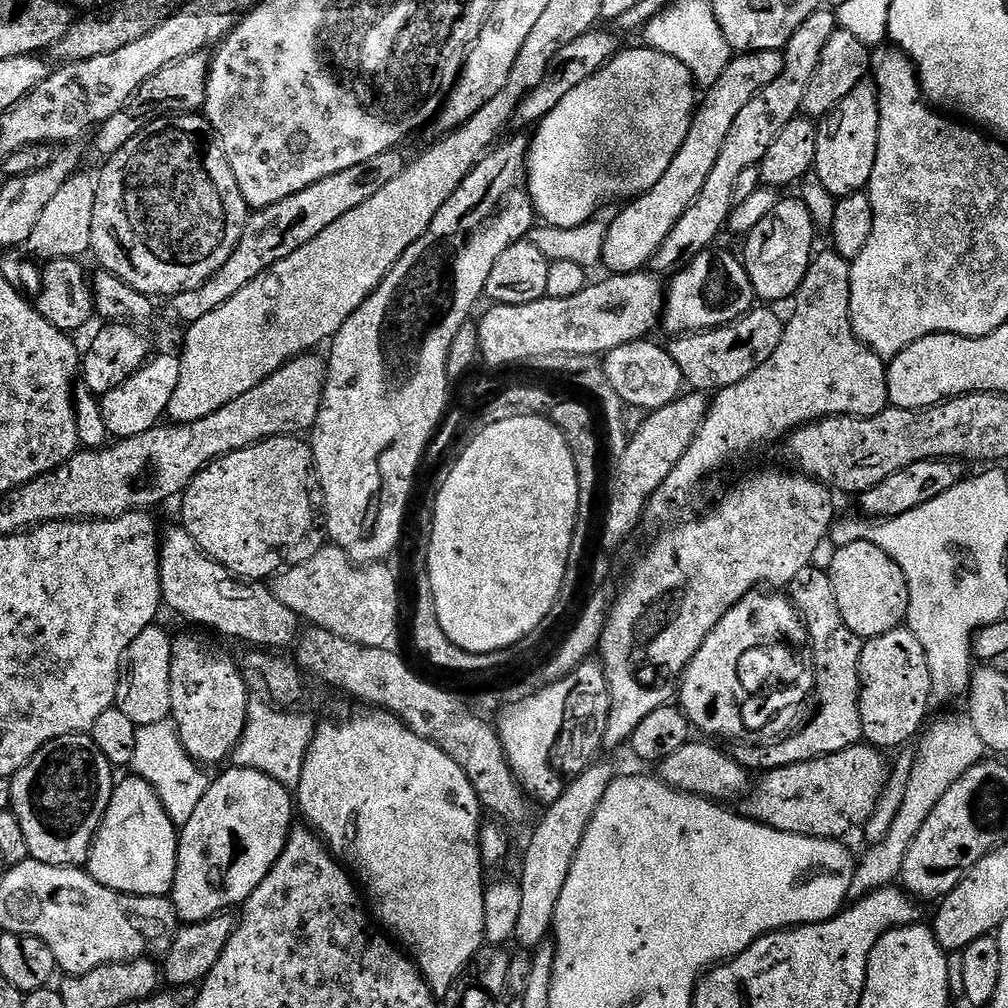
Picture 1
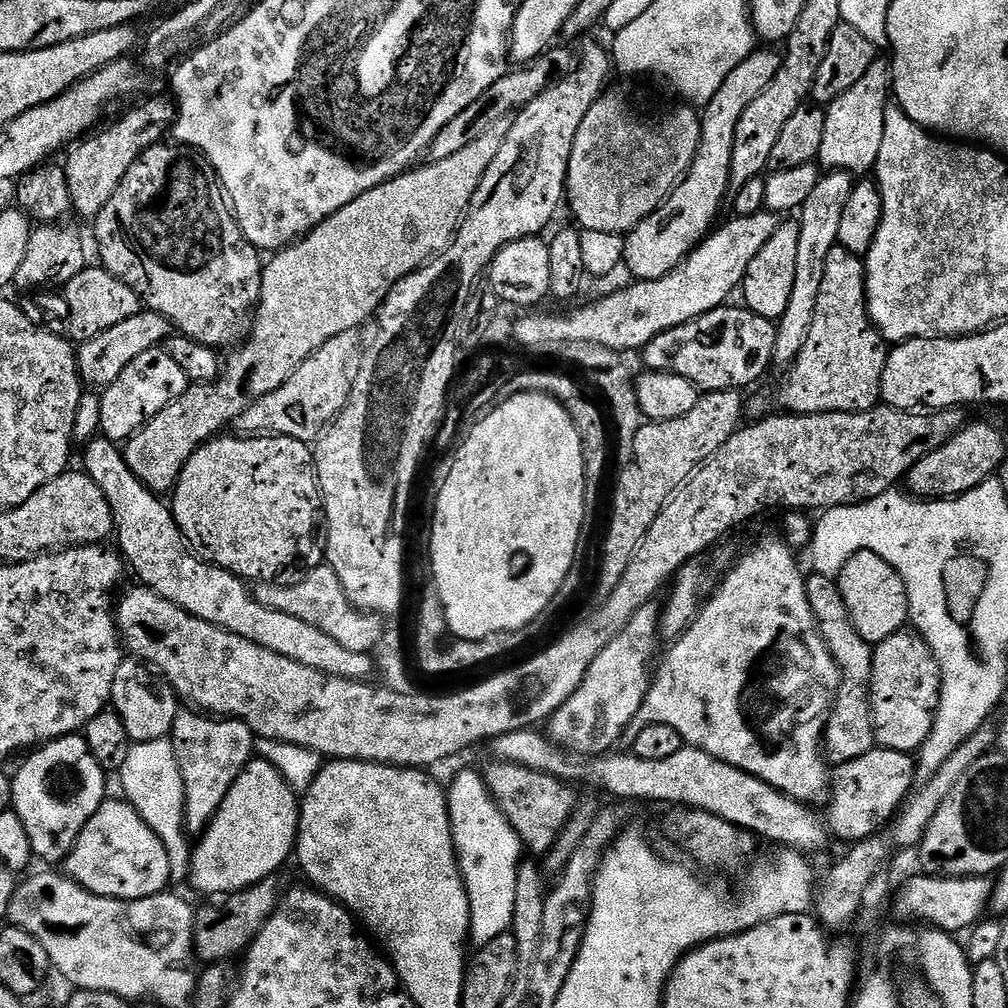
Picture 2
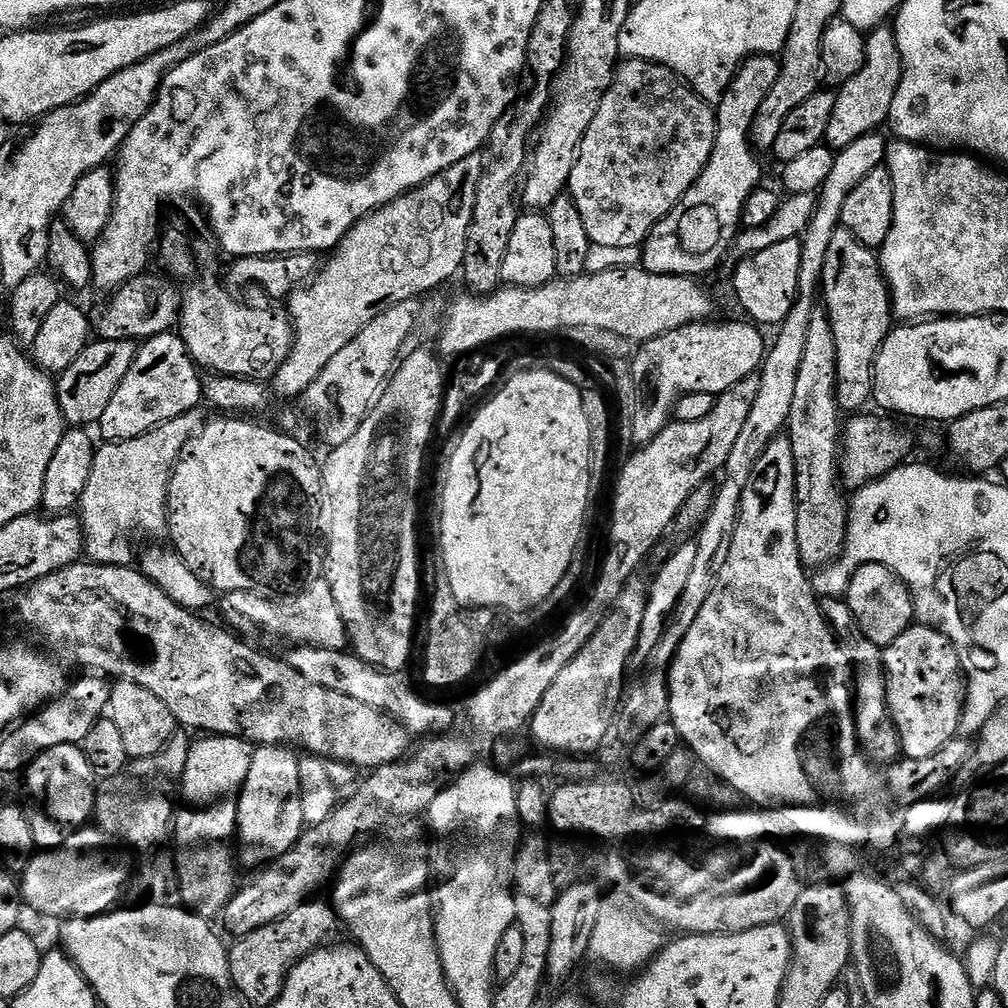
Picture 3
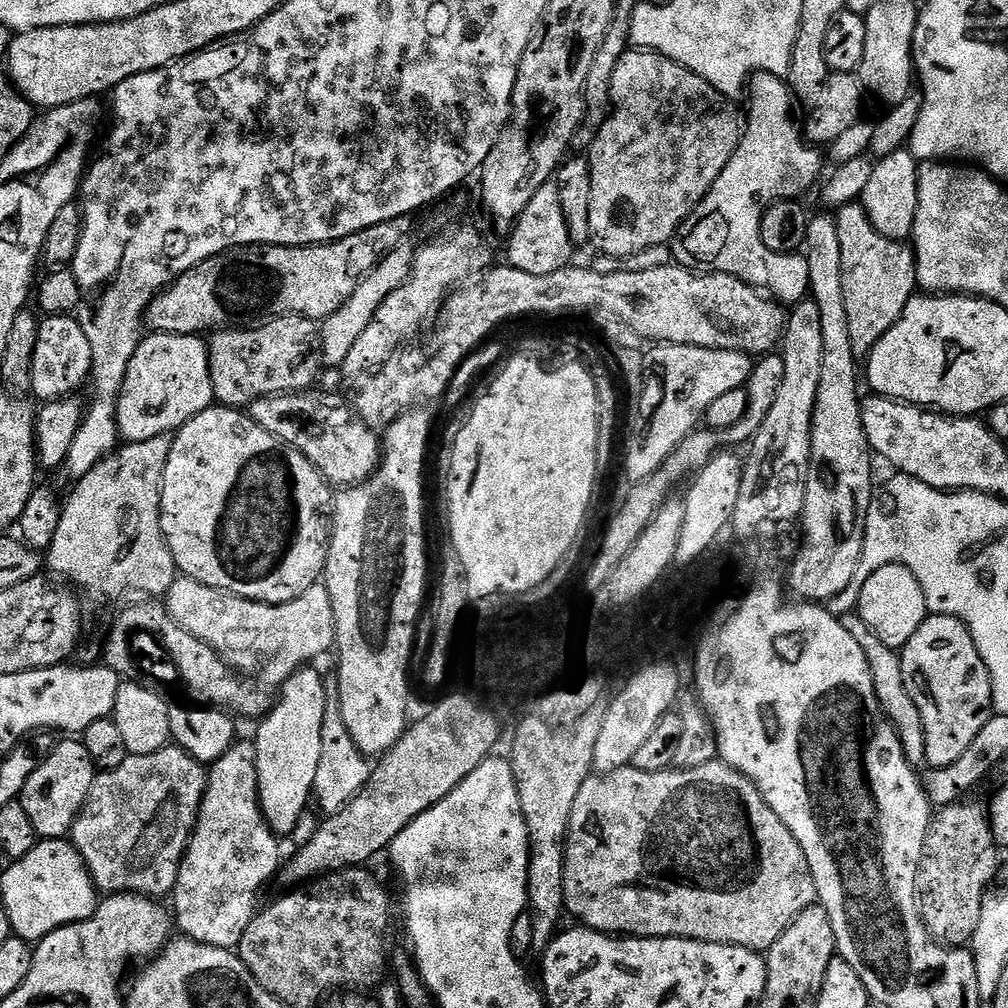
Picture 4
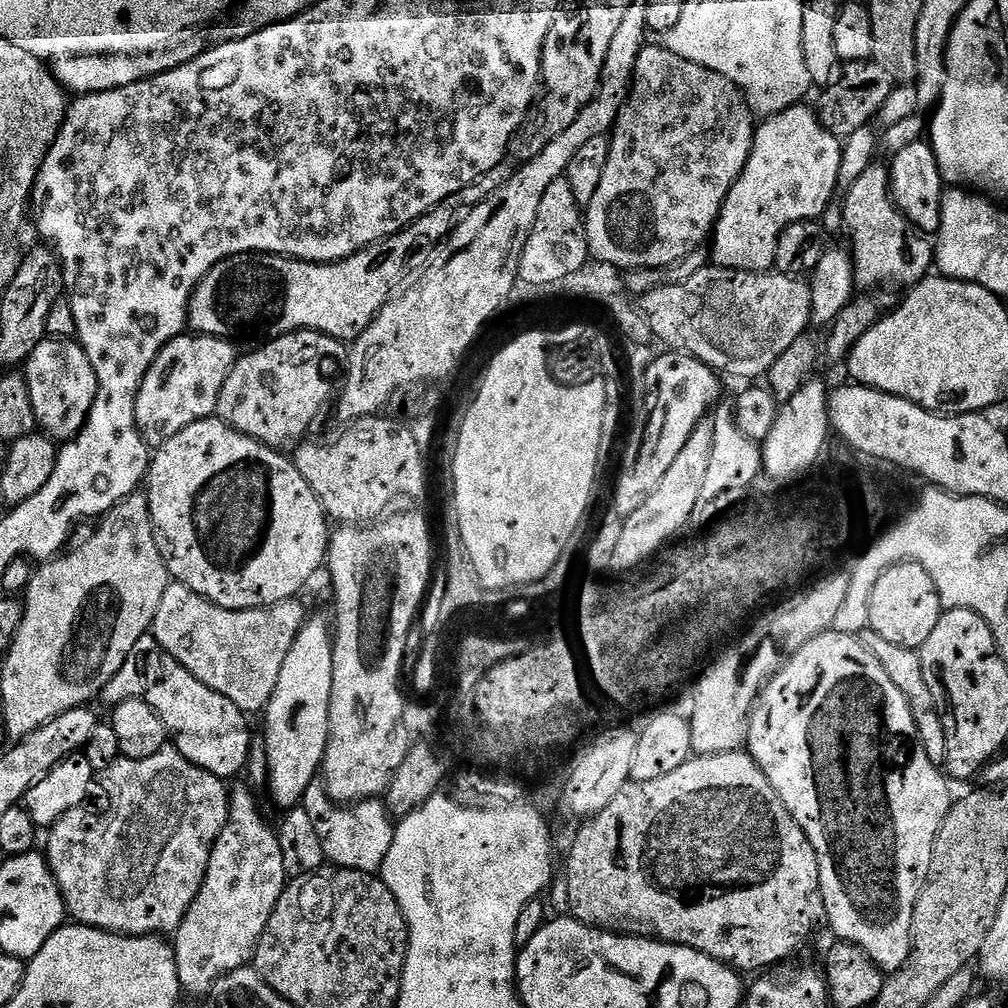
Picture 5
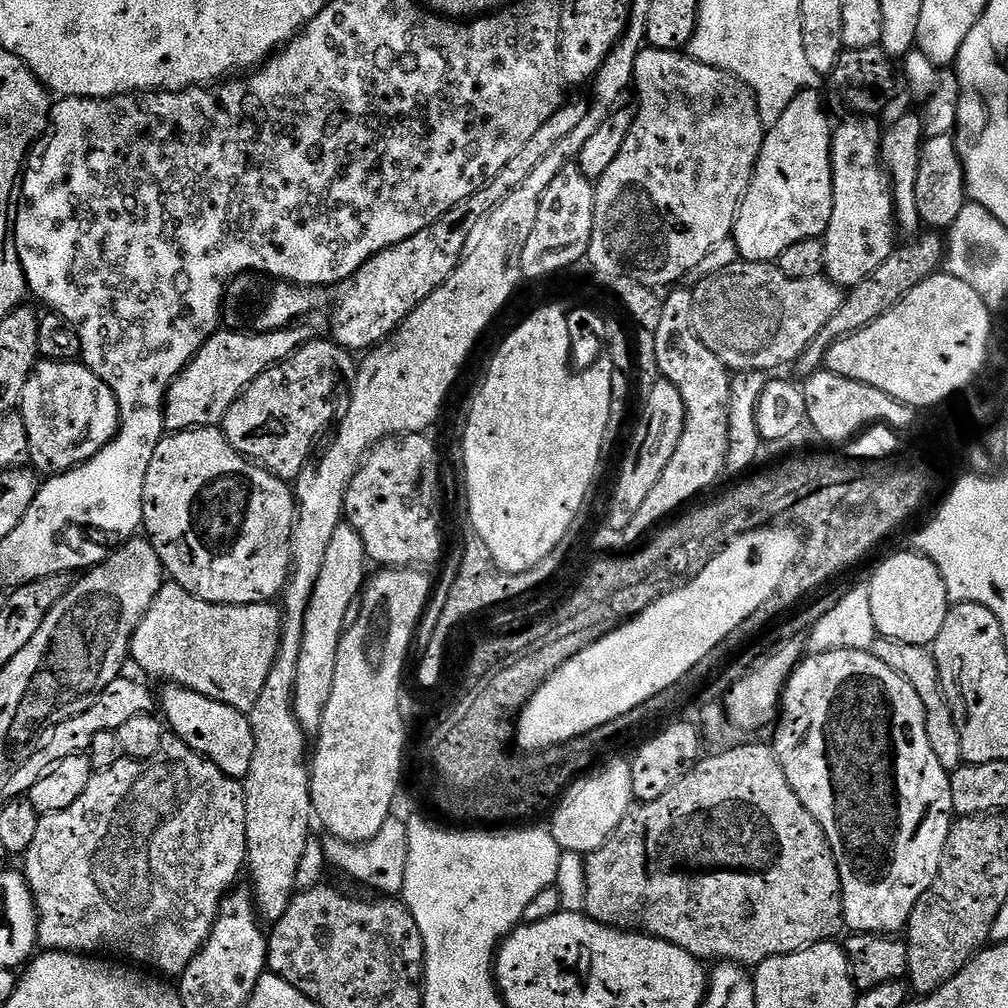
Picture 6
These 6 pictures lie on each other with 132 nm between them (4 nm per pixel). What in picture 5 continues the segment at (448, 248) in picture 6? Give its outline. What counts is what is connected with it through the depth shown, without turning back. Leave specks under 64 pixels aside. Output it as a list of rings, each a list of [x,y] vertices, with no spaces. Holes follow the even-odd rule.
[[[508,162],[494,166],[494,170],[486,170],[482,178],[458,190],[458,194],[450,194],[450,198],[443,200],[437,208],[429,210],[425,216],[417,218],[409,228],[403,228],[385,240],[366,246],[361,252],[355,252],[350,258],[338,260],[334,264],[310,264],[306,260],[293,260],[291,256],[271,254],[231,256],[229,260],[215,264],[192,291],[188,303],[188,328],[193,333],[217,336],[220,340],[235,338],[240,341],[253,336],[256,342],[260,342],[268,337],[275,338],[303,330],[321,332],[323,336],[341,342],[354,342],[374,322],[376,315],[405,287],[404,279],[408,272],[414,271],[431,254],[432,248],[438,247],[443,240],[447,241],[468,212],[490,198],[494,190],[501,188],[512,177],[513,171],[513,165]]]

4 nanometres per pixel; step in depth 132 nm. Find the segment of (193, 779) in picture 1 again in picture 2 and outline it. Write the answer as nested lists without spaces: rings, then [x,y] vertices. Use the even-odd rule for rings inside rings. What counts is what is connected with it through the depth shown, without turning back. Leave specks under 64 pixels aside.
[[[171,739],[154,742],[133,743],[130,754],[126,754],[126,763],[118,773],[118,780],[124,787],[123,799],[138,810],[142,822],[158,834],[158,842],[166,846],[166,858],[170,858],[170,874],[172,884],[178,886],[189,879],[192,871],[192,849],[188,844],[190,833],[184,826],[184,807],[186,794],[182,786],[182,770],[178,766],[178,758],[174,754]]]

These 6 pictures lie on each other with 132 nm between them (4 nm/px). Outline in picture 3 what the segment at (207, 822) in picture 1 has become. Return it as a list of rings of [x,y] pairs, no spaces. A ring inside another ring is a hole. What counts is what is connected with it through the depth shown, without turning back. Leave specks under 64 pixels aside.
[[[260,746],[252,753],[250,774],[246,774],[246,782],[240,791],[238,802],[238,822],[236,835],[239,843],[244,843],[244,849],[239,849],[238,860],[241,865],[267,865],[275,861],[276,857],[286,854],[298,842],[300,833],[305,831],[306,825],[302,814],[302,798],[300,797],[300,783],[298,782],[298,766],[301,757],[288,746]]]

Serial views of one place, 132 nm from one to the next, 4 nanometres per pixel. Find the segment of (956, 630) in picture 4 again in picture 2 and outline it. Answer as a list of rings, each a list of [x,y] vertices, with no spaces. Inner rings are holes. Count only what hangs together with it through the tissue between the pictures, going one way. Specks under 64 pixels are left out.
[[[901,630],[875,645],[872,654],[872,721],[876,723],[876,743],[879,747],[915,753],[930,738],[936,711],[940,705],[940,667],[930,646],[915,631]]]

